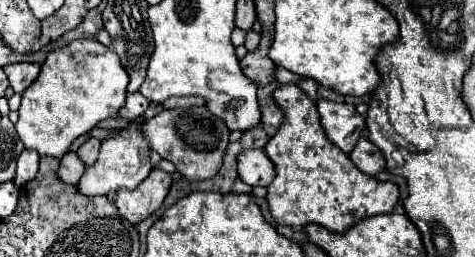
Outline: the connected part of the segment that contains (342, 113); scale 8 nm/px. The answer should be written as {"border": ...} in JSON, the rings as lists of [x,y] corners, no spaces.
{"border":[[[320,99],[318,111],[328,139],[344,153],[350,153],[366,129],[364,117],[356,111],[354,105],[336,103],[330,99]]]}

